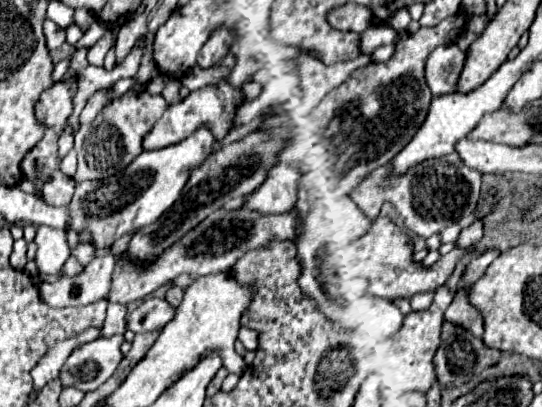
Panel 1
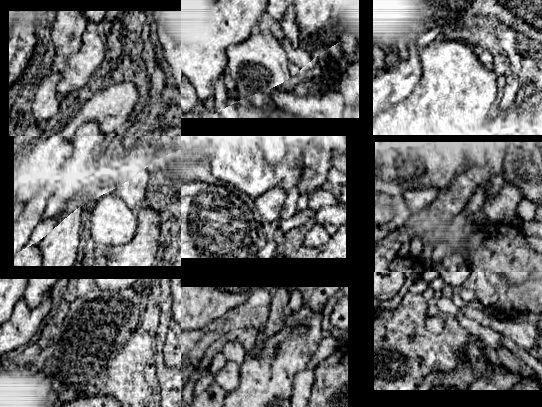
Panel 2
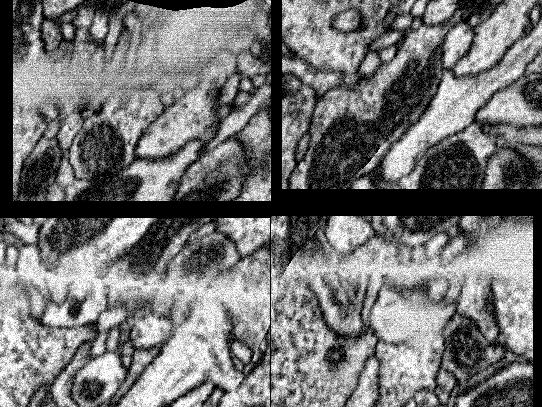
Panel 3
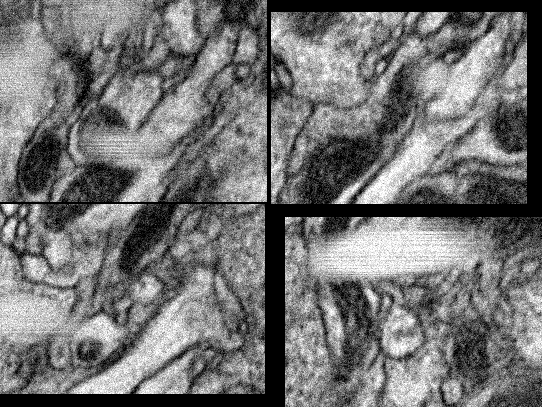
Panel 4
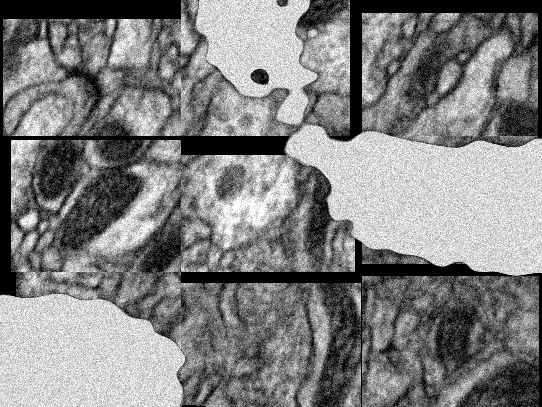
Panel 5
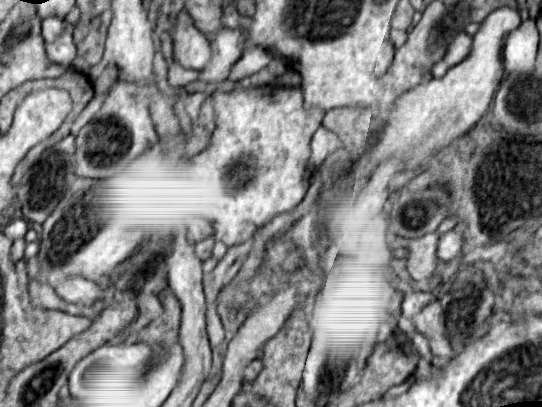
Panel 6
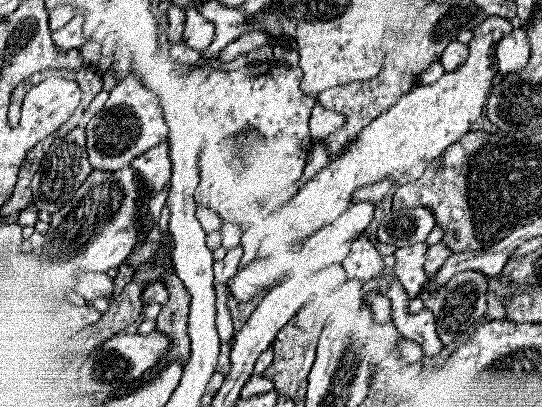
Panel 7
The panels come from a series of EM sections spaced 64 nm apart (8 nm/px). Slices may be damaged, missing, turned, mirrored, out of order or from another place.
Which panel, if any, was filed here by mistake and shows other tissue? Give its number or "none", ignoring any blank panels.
2

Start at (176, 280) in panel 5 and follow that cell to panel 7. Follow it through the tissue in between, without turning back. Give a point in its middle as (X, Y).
(154, 293)

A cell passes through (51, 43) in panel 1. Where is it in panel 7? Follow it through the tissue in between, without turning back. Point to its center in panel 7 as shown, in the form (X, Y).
(59, 17)

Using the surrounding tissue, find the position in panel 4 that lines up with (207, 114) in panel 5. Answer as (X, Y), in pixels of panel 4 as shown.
(215, 112)

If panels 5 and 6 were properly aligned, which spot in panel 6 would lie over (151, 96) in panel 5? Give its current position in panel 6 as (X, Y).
(145, 93)

